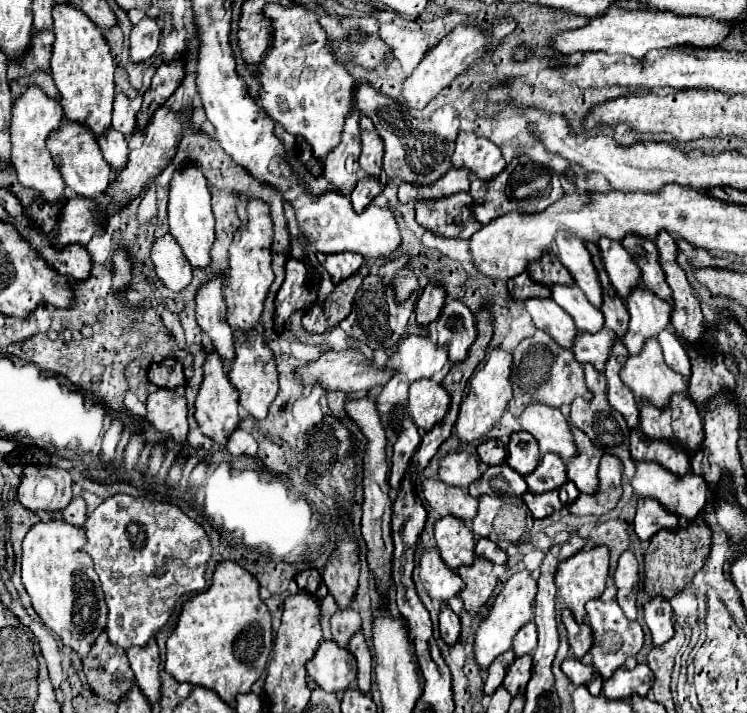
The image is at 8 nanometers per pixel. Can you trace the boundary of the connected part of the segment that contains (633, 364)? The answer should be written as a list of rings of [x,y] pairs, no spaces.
[[[650,338],[646,344],[644,344],[644,350],[640,352],[640,356],[630,356],[626,360],[626,364],[622,366],[622,372],[620,372],[620,378],[622,382],[634,392],[638,404],[640,402],[646,402],[646,404],[652,404],[660,410],[668,408],[670,404],[670,398],[674,394],[686,394],[688,392],[688,384],[686,380],[676,374],[674,370],[670,370],[664,362],[664,356],[662,356],[662,348],[660,344],[656,342],[656,338]]]

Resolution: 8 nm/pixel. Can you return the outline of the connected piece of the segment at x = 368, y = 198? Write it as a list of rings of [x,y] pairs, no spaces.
[[[370,176],[362,178],[362,180],[356,184],[356,188],[352,190],[352,194],[350,194],[354,210],[356,210],[356,212],[362,212],[362,210],[374,200],[374,196],[376,196],[380,190],[382,190],[382,186],[378,184],[376,178],[370,178]]]

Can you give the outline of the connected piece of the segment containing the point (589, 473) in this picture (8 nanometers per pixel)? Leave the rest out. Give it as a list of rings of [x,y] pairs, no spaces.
[[[572,426],[572,434],[576,438],[578,456],[568,462],[568,468],[566,468],[568,480],[572,480],[582,494],[592,494],[598,488],[596,472],[598,472],[598,462],[604,452],[600,452],[600,448],[596,448],[588,440],[588,436],[574,426]]]

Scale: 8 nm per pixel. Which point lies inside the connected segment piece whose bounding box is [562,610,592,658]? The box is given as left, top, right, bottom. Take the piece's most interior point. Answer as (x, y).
(579, 636)

